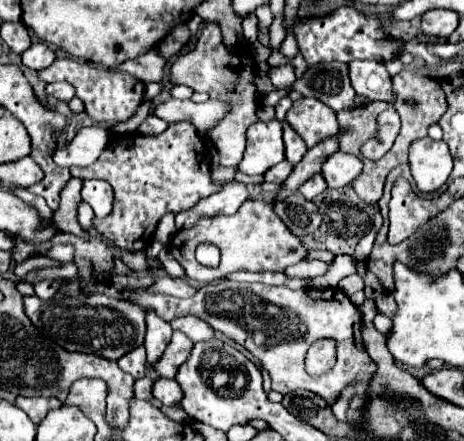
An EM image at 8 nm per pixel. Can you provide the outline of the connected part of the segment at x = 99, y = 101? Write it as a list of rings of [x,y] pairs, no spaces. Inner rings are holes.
[[[56,59],[48,69],[38,71],[38,79],[44,83],[54,81],[68,81],[76,87],[76,95],[86,103],[86,113],[92,117],[92,121],[126,121],[130,119],[144,97],[144,83],[124,71],[118,69],[106,69],[102,65],[92,63],[80,63],[76,59]]]

